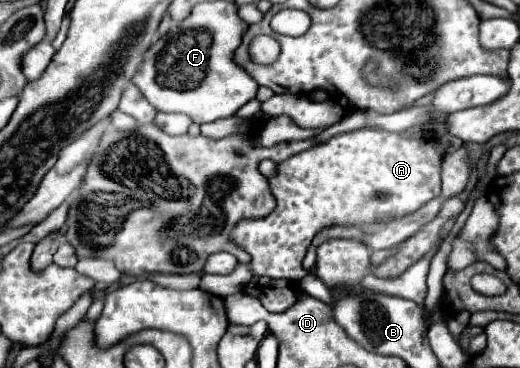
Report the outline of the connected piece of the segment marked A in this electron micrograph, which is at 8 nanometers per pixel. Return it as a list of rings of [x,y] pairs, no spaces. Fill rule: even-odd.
[[[365,127],[281,161],[277,173],[269,177],[269,187],[277,199],[275,211],[259,219],[241,219],[229,235],[233,245],[251,255],[251,263],[237,265],[231,275],[203,275],[199,289],[227,297],[239,293],[253,275],[299,281],[307,275],[301,269],[305,251],[323,227],[397,219],[439,197],[441,157],[435,141],[405,139],[401,133]]]

